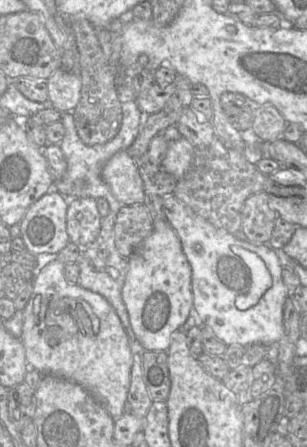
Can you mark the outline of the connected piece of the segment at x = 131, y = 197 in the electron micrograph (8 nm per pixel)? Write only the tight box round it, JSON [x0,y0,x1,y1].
[102,151,144,205]

